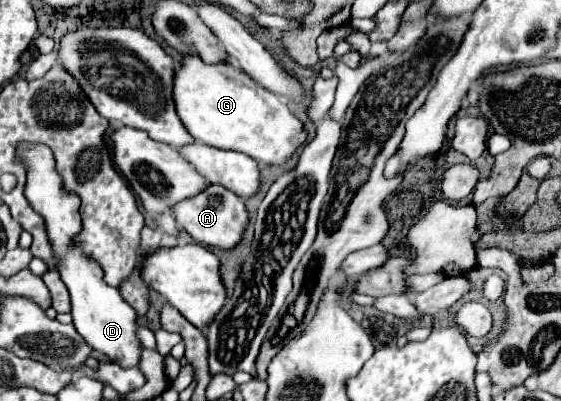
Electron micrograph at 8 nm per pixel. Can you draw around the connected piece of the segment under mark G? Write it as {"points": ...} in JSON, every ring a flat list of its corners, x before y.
{"points":[[183,55,173,75,173,101,181,123,197,143,237,149,263,165,283,165,307,137,285,101,231,63,207,65,199,55]]}

